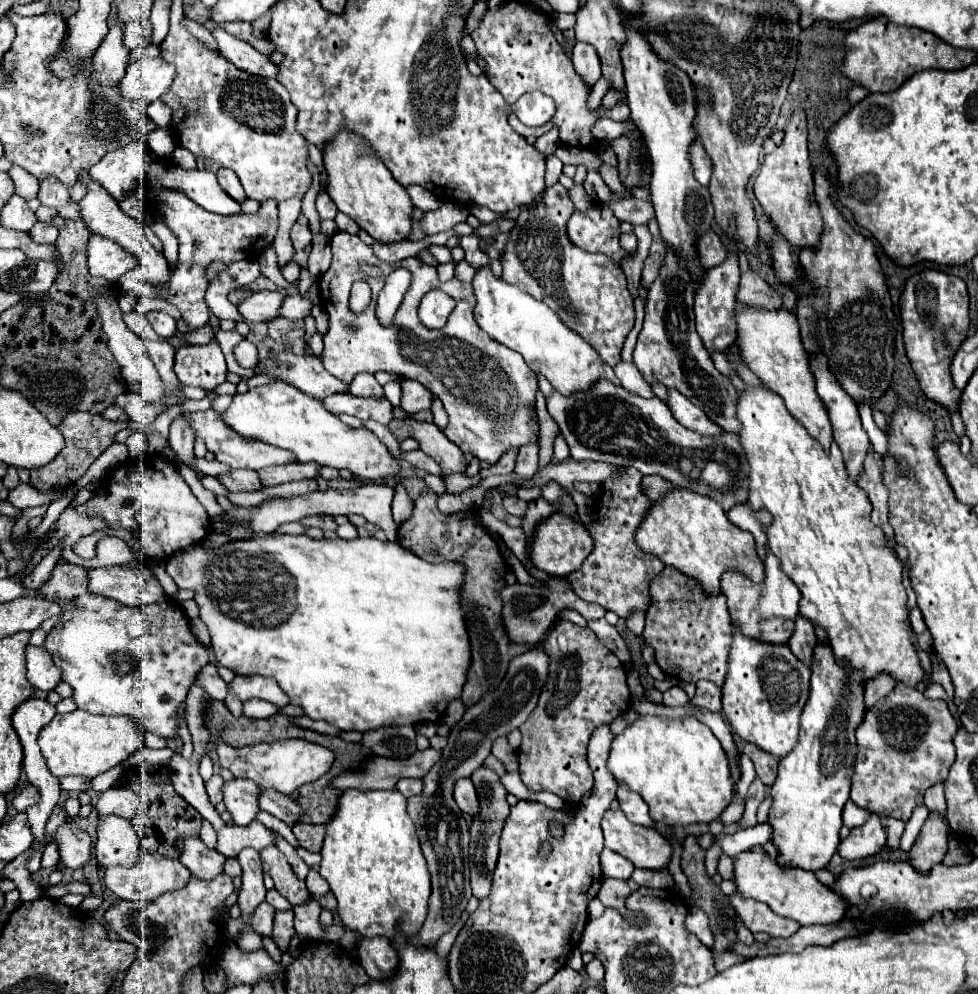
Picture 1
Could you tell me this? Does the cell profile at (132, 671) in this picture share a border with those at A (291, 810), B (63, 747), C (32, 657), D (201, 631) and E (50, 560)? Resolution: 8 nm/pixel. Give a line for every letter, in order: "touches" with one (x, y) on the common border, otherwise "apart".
A: apart
B: touches (112, 714)
C: touches (53, 661)
D: touches (196, 637)
E: touches (49, 575)

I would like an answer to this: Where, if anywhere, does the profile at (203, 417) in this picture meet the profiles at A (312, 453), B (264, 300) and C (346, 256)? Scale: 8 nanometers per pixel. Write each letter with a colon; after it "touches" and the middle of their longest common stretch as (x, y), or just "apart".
A: touches (255, 439)
B: apart
C: apart

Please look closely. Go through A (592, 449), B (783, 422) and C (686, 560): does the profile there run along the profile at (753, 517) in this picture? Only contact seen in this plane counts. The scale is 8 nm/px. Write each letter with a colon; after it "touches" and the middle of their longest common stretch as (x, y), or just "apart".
A: touches (735, 503)
B: touches (768, 522)
C: touches (749, 532)

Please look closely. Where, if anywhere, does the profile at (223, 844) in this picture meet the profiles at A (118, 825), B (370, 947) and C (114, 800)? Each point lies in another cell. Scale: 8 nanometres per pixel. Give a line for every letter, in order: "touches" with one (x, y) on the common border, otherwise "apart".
A: apart
B: apart
C: apart

